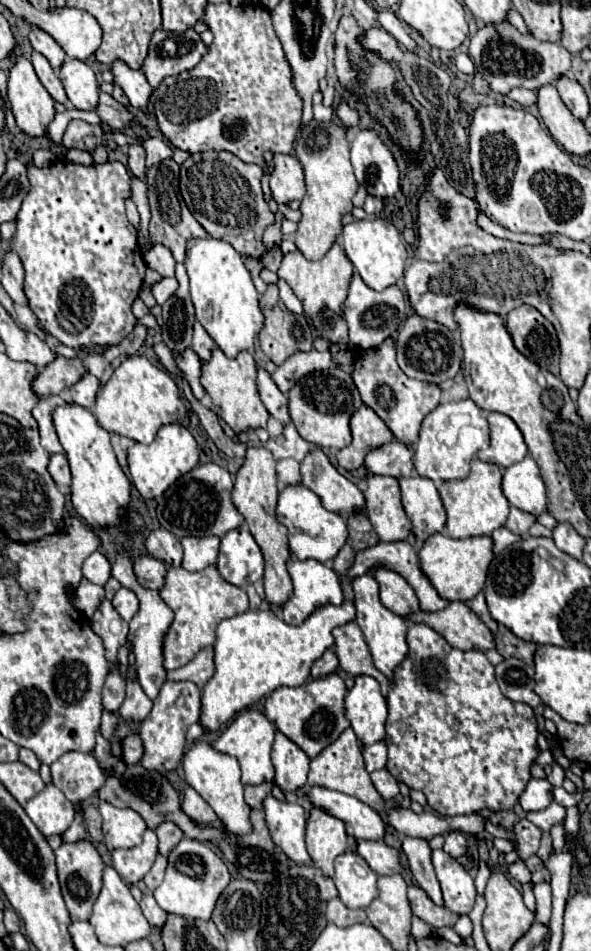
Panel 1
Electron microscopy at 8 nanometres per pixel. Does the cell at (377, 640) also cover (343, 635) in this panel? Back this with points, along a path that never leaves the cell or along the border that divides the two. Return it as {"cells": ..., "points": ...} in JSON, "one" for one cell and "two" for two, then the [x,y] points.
{"cells":"two","points":[[355,621],[360,630],[362,630],[366,644],[368,644],[374,666],[388,678],[391,689]]}

